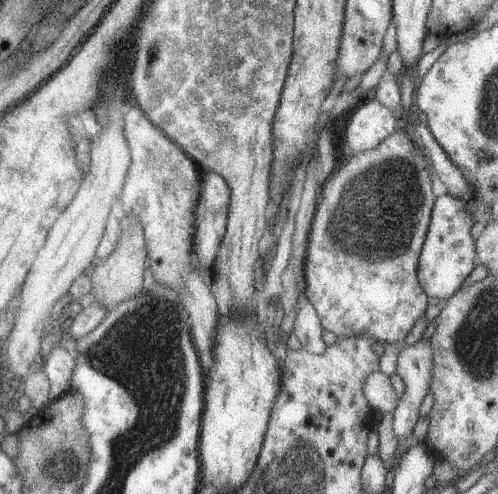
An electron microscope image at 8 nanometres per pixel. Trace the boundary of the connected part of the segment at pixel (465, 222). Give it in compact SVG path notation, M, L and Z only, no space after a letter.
M444 194L435 197L429 227L418 257L417 281L428 298L448 299L458 292L466 277L476 267L477 255L472 236L472 222L464 212L466 203Z

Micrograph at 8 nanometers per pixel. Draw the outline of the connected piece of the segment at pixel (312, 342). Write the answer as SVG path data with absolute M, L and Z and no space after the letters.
M303 292L297 302L297 311L293 333L304 350L312 355L321 355L327 347L322 339L324 328L321 320L317 317L315 308Z

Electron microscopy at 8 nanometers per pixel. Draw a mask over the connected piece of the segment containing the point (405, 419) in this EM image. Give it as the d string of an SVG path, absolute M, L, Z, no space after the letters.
M420 339L412 346L407 345L405 349L401 350L398 356L395 373L400 376L405 386L404 392L399 398L399 403L392 413L393 431L398 440L408 438L413 433L414 425L421 417L421 404L431 387L433 364L433 350L430 340L427 339Z

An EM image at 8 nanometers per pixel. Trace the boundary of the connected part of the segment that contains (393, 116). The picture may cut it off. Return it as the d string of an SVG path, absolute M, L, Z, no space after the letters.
M373 99L369 103L363 101L357 104L356 110L350 116L350 122L344 130L344 138L353 152L361 153L376 148L385 138L398 130L396 119L402 115L402 111L394 113L388 107Z

